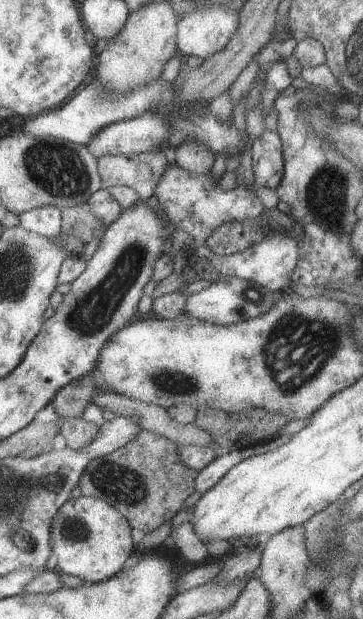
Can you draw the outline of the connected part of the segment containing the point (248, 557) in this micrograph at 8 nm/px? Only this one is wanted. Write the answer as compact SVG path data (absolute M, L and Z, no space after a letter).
M250 547L234 551L224 558L222 571L213 579L213 581L222 581L222 583L234 583L240 579L248 579L248 575L258 574L261 565L262 547Z

